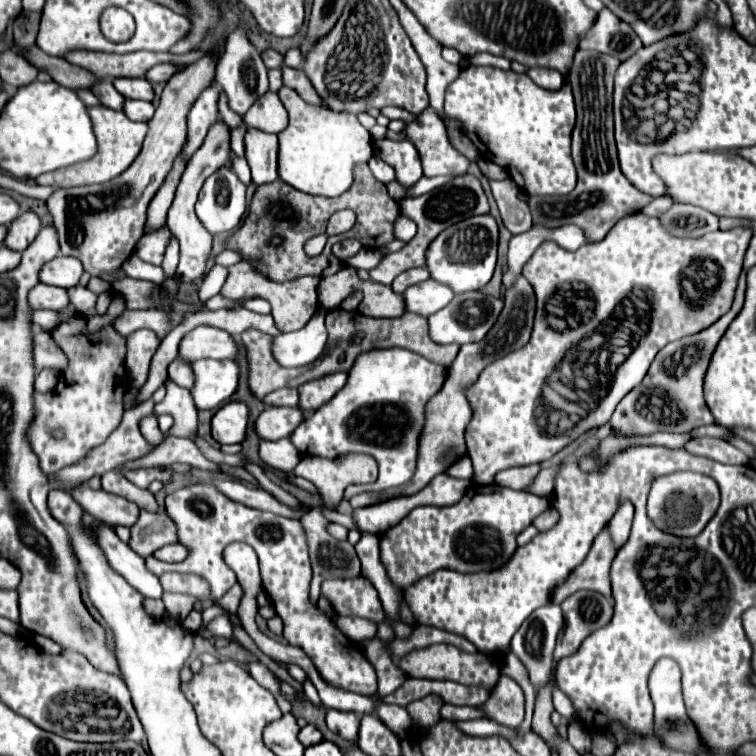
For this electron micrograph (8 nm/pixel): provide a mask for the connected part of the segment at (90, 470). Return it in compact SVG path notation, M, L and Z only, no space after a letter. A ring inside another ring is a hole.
M150 398L136 406L136 408L126 410L126 412L124 412L124 418L122 418L120 422L120 426L116 428L116 432L112 432L112 436L110 436L100 448L94 448L94 450L92 450L92 456L88 458L88 462L84 462L84 464L72 464L72 466L60 470L60 472L58 472L60 480L68 480L68 482L72 482L72 484L80 484L80 480L84 480L84 484L86 484L86 482L88 482L92 476L96 476L96 474L102 476L104 472L114 470L118 464L124 464L126 460L136 460L136 458L142 458L142 456L150 454L156 446L152 446L150 442L146 442L146 438L140 434L138 422L139 419L153 413L154 406L154 400Z

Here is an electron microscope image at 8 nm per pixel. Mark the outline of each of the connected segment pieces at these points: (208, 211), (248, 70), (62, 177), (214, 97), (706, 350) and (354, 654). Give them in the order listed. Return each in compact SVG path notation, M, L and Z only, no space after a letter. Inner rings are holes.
M230 168L216 170L202 186L196 216L204 228L216 234L230 234L246 212L246 188Z
M236 30L230 34L228 42L226 42L226 50L216 66L216 82L222 86L222 90L226 92L228 98L228 108L240 116L246 114L246 110L268 92L268 76L266 76L268 68L264 66L260 52L248 42L248 38L244 36L244 30Z
M106 106L90 108L88 112L92 116L94 132L96 132L96 138L98 138L98 154L92 156L92 160L86 160L84 164L74 164L74 166L56 170L56 172L42 174L42 176L36 178L38 184L48 184L48 186L56 186L56 188L104 184L104 182L120 176L136 160L136 156L142 150L144 136L148 132L148 124L146 122L132 122L124 112L116 112L116 110L110 110Z
M212 82L208 88L200 92L200 96L194 100L188 112L188 140L184 144L184 152L188 152L188 158L192 156L192 152L196 152L202 146L210 126L216 124L220 116L218 96L220 96L220 88L216 82Z
M742 271L736 288L736 300L728 314L724 314L718 322L714 322L710 328L702 330L700 334L670 342L656 354L642 384L638 384L634 390L630 390L616 406L612 420L610 420L612 428L616 428L622 434L652 434L658 430L690 432L698 426L714 424L714 416L710 414L706 400L704 400L704 376L710 366L712 352L716 350L728 324L742 310L746 286L746 272Z
M188 486L166 496L166 512L180 528L180 542L192 548L192 556L180 563L166 563L154 556L145 559L146 567L157 576L164 572L192 572L208 580L214 598L222 598L234 584L236 574L230 572L228 564L222 560L222 552L232 542L250 544L260 558L260 572L264 578L264 590L274 602L276 614L284 620L284 638L288 644L296 644L312 656L318 672L330 684L344 690L358 692L364 696L376 694L376 670L368 658L358 652L358 646L348 640L330 618L318 612L308 600L310 588L310 560L308 546L299 520L276 516L267 511L252 510L240 502L232 502L214 488L208 486Z

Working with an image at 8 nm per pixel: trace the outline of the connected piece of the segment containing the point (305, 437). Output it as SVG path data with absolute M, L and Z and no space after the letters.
M390 348L390 350L374 350L356 358L356 364L348 372L348 384L332 398L328 404L320 406L316 412L306 416L306 420L292 432L290 440L300 450L300 454L310 456L340 456L348 452L364 452L376 458L378 462L378 480L374 484L354 484L346 488L346 498L352 498L362 492L382 492L394 486L406 484L416 472L418 458L418 440L426 422L426 404L432 396L436 396L446 380L446 368L430 362L428 358L406 350L406 348Z

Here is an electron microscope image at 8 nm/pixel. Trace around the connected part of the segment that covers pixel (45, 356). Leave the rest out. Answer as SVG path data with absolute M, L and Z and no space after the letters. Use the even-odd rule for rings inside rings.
M38 328L36 336L34 336L34 362L36 362L36 368L64 370L68 366L66 354L58 348L58 344L54 344L52 336L48 332L44 332L42 328Z

